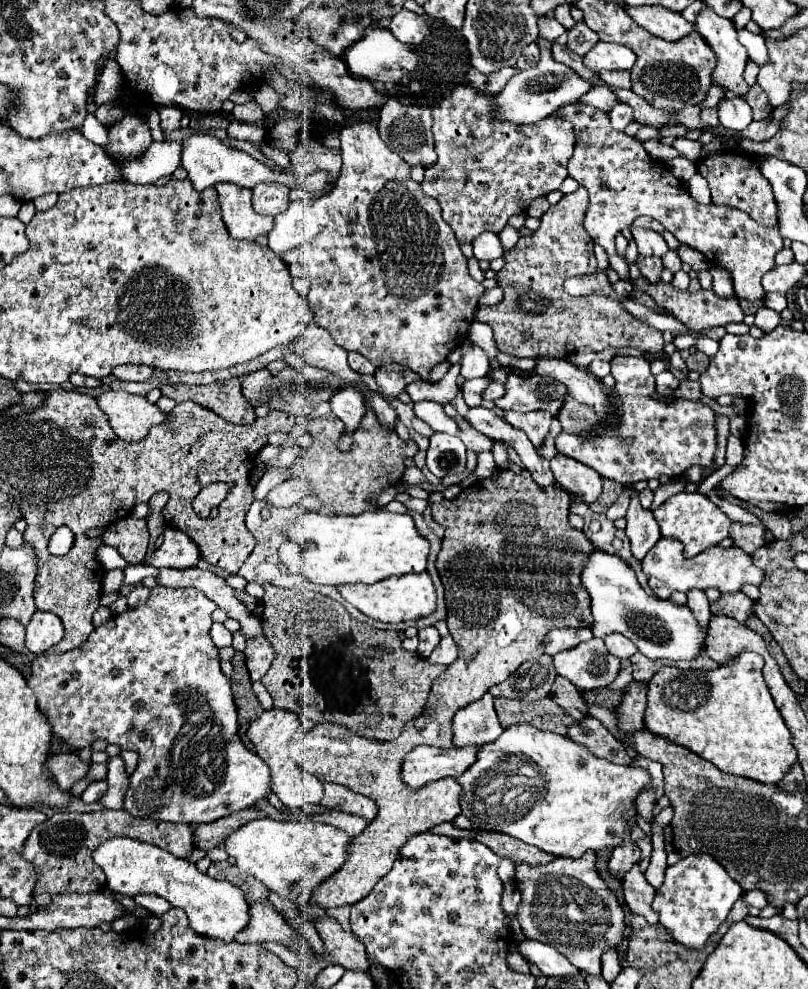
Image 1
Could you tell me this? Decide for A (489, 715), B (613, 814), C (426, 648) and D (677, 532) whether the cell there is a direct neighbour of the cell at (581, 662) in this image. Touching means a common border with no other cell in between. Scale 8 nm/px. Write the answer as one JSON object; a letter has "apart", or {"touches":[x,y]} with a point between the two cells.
{"A":"apart","B":"apart","C":"apart","D":"apart"}

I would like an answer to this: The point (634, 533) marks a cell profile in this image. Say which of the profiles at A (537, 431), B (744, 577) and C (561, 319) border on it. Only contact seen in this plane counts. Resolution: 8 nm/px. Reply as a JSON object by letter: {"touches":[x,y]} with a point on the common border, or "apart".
{"A":"apart","B":{"touches":[651,549]},"C":"apart"}

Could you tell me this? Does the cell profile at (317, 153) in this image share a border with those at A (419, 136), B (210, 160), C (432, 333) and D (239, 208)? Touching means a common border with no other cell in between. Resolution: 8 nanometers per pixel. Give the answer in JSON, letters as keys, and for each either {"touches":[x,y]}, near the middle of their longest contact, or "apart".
{"A":"apart","B":{"touches":[321,170]},"C":{"touches":[340,168]},"D":"apart"}

